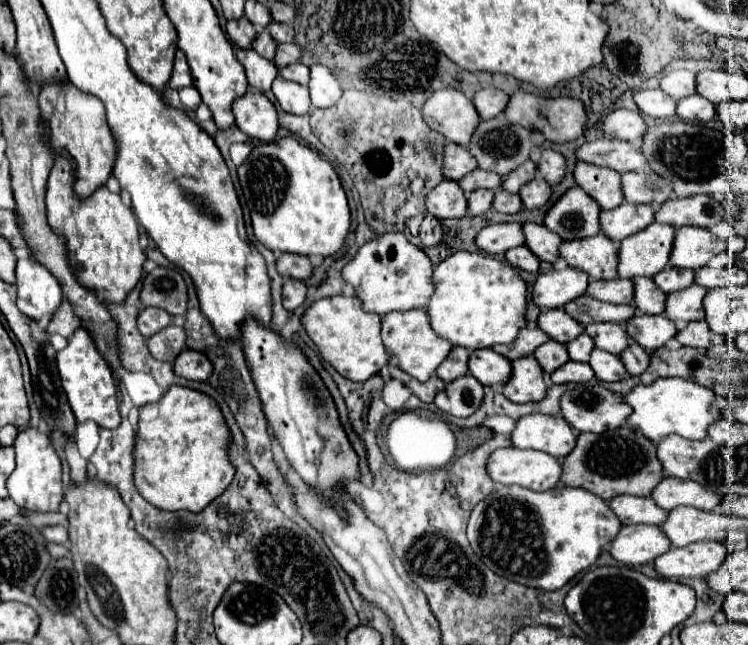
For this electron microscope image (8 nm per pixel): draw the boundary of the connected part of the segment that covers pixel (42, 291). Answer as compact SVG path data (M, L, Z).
M35 259L17 261L17 307L21 313L39 321L43 313L55 313L63 291L59 281Z

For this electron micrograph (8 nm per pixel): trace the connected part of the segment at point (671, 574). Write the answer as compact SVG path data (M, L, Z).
M697 541L681 549L669 549L655 559L655 571L663 579L683 579L683 577L705 577L707 573L719 569L727 557L725 545L719 541Z

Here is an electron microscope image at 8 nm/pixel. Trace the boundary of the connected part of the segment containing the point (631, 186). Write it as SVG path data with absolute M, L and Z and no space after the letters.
M623 173L621 189L627 203L647 203L659 207L667 197L673 195L671 185L657 173Z

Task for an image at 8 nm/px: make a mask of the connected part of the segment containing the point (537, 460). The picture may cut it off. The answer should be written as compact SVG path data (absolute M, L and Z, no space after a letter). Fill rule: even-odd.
M515 447L497 449L487 459L487 473L497 485L521 485L531 491L547 491L559 483L559 459L539 451L521 451Z

